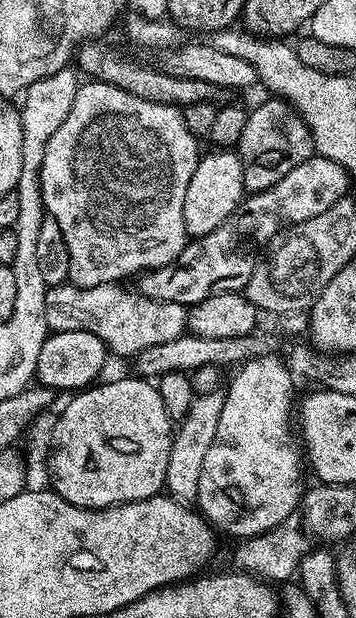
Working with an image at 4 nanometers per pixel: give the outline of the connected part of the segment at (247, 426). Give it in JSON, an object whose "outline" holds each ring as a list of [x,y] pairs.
{"outline":[[[278,355],[256,358],[253,361],[241,364],[233,373],[236,374],[233,375],[232,382],[229,385],[227,382],[226,385],[222,419],[218,419],[216,442],[210,447],[210,451],[206,451],[206,460],[202,462],[202,475],[198,478],[198,495],[196,496],[195,504],[198,506],[204,520],[216,530],[217,534],[224,535],[224,533],[229,533],[230,536],[236,537],[235,539],[247,539],[249,537],[257,537],[260,533],[270,532],[274,527],[282,524],[291,513],[296,512],[302,496],[302,484],[300,485],[300,461],[302,465],[302,453],[298,448],[297,442],[295,445],[292,442],[291,435],[288,434],[288,408],[291,405],[293,408],[294,405],[294,397],[292,401],[292,384],[294,384],[294,378],[287,367],[285,358],[283,356],[278,357]]]}

